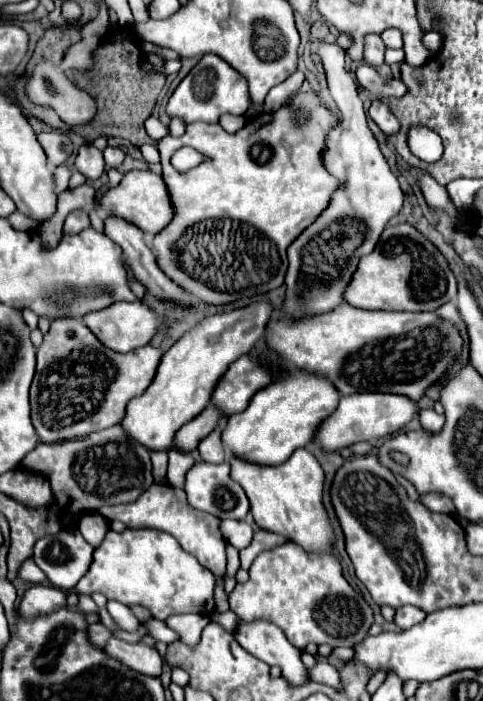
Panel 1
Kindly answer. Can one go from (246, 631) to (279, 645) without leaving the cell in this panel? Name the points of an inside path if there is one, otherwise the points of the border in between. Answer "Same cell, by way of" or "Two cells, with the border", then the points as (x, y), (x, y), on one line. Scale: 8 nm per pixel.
Same cell, by way of (268, 647)

